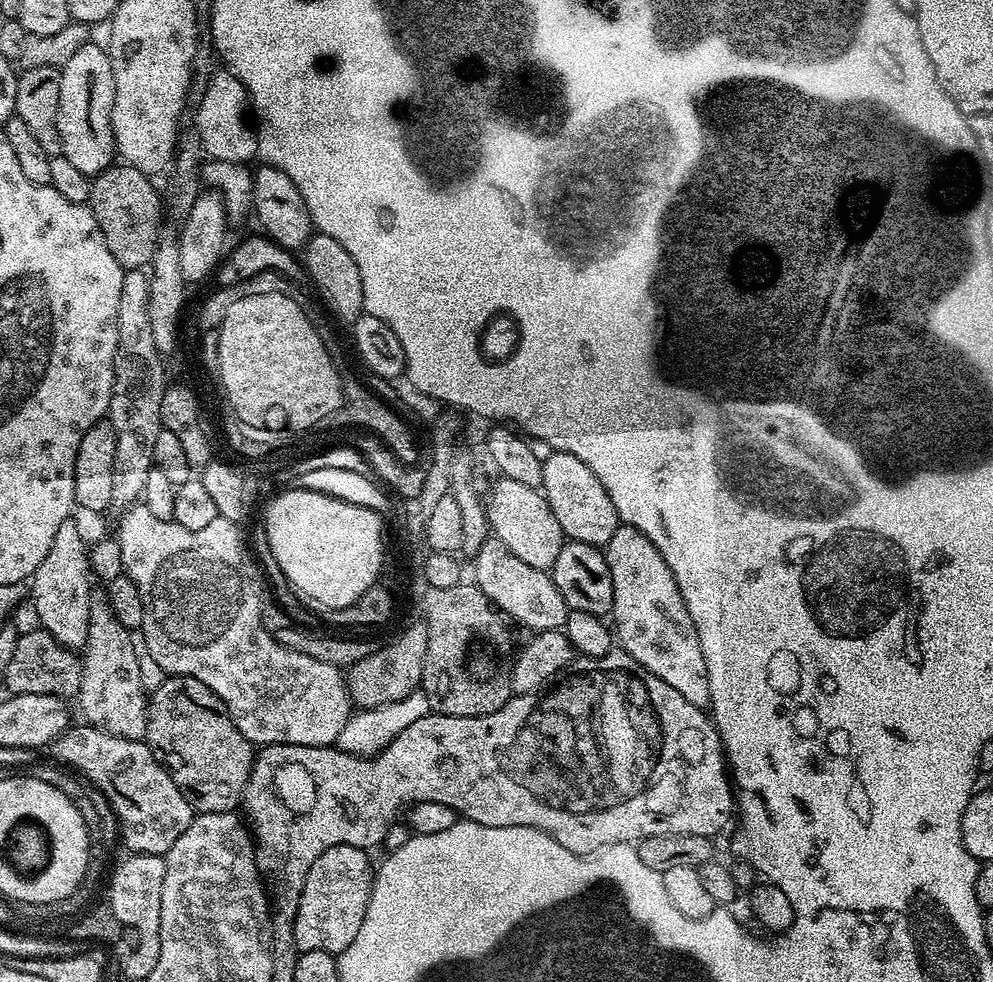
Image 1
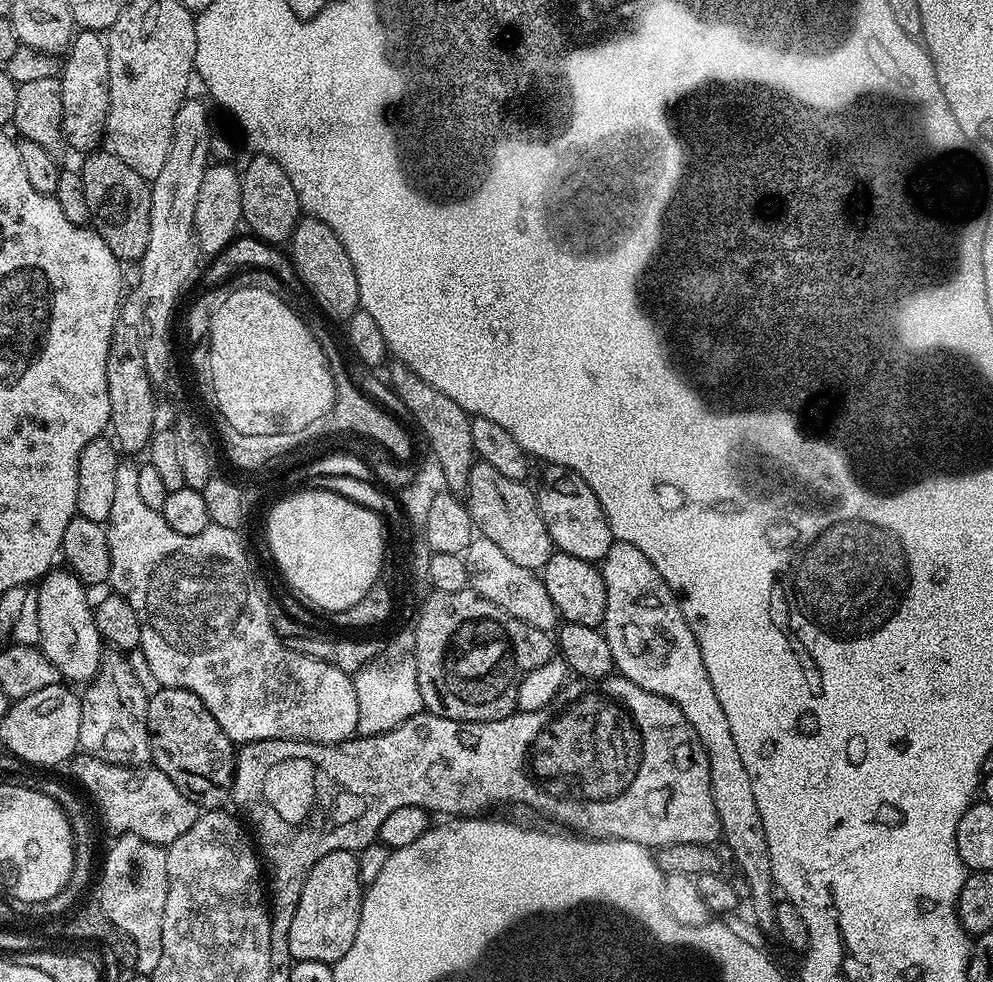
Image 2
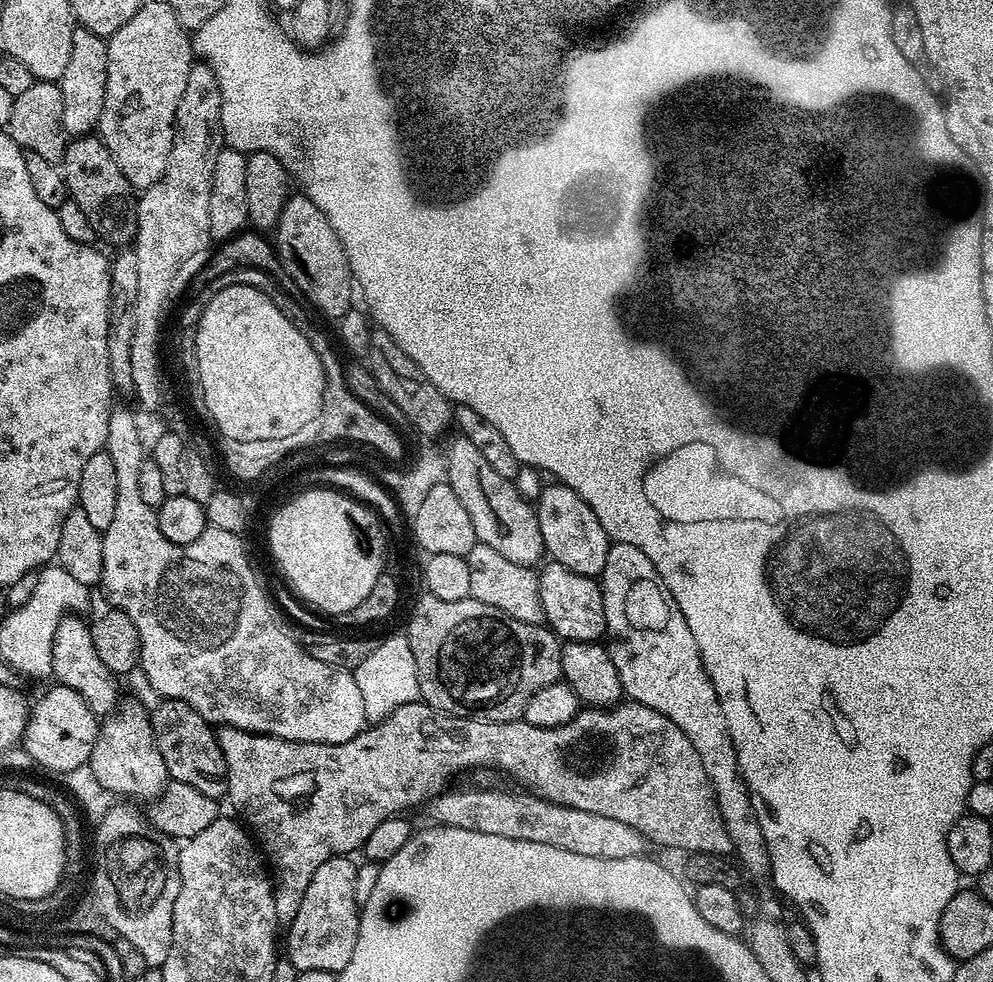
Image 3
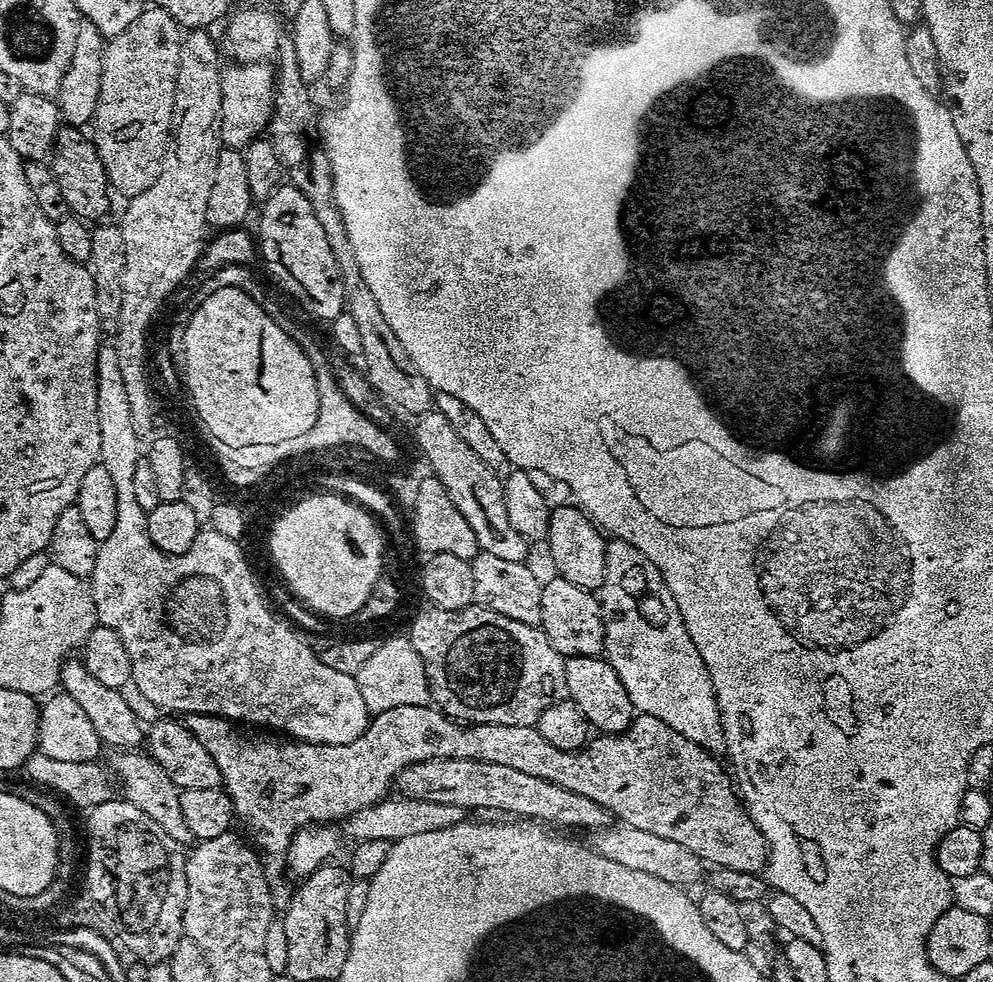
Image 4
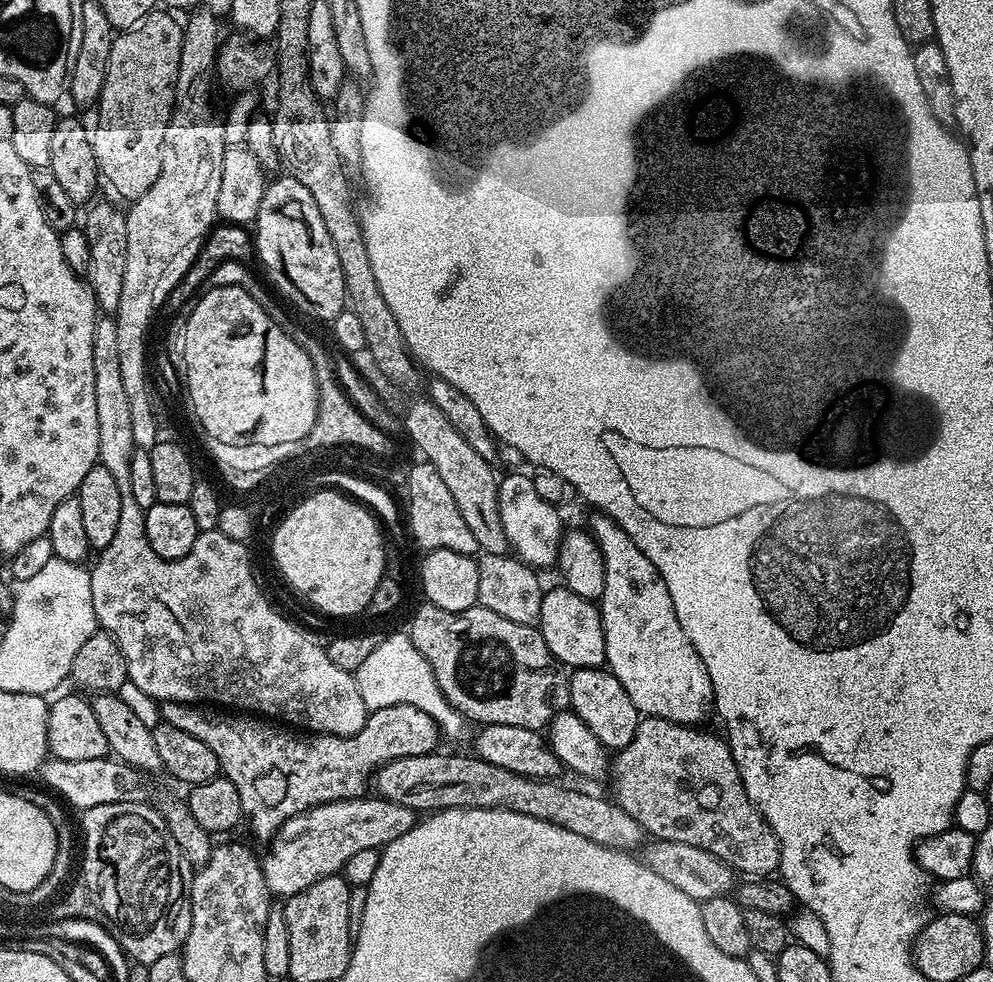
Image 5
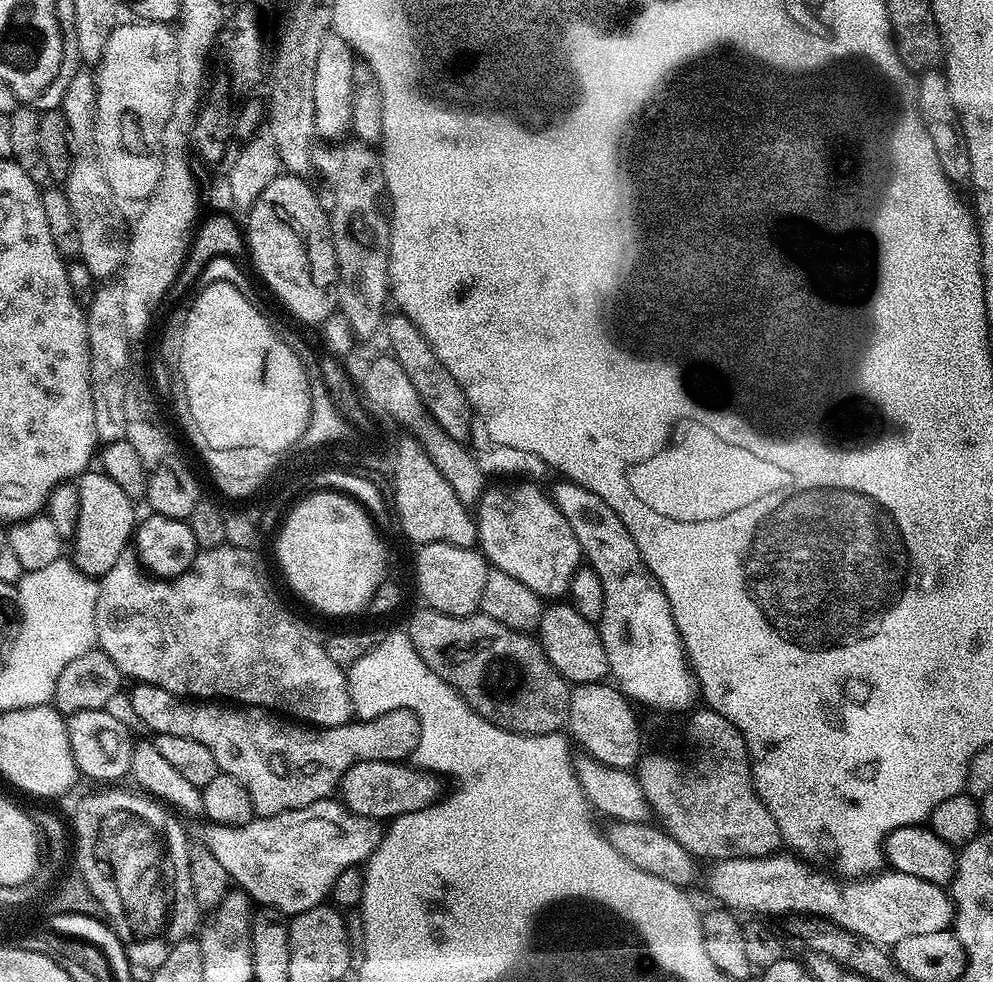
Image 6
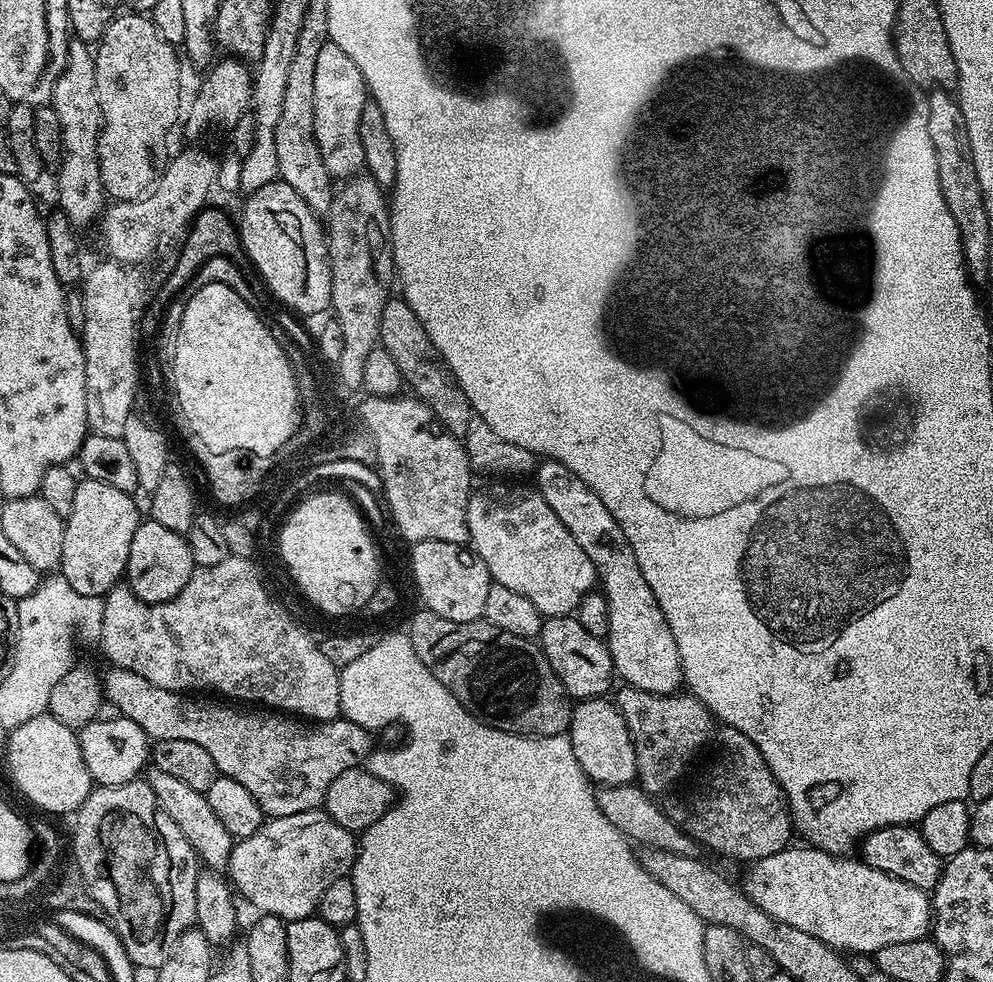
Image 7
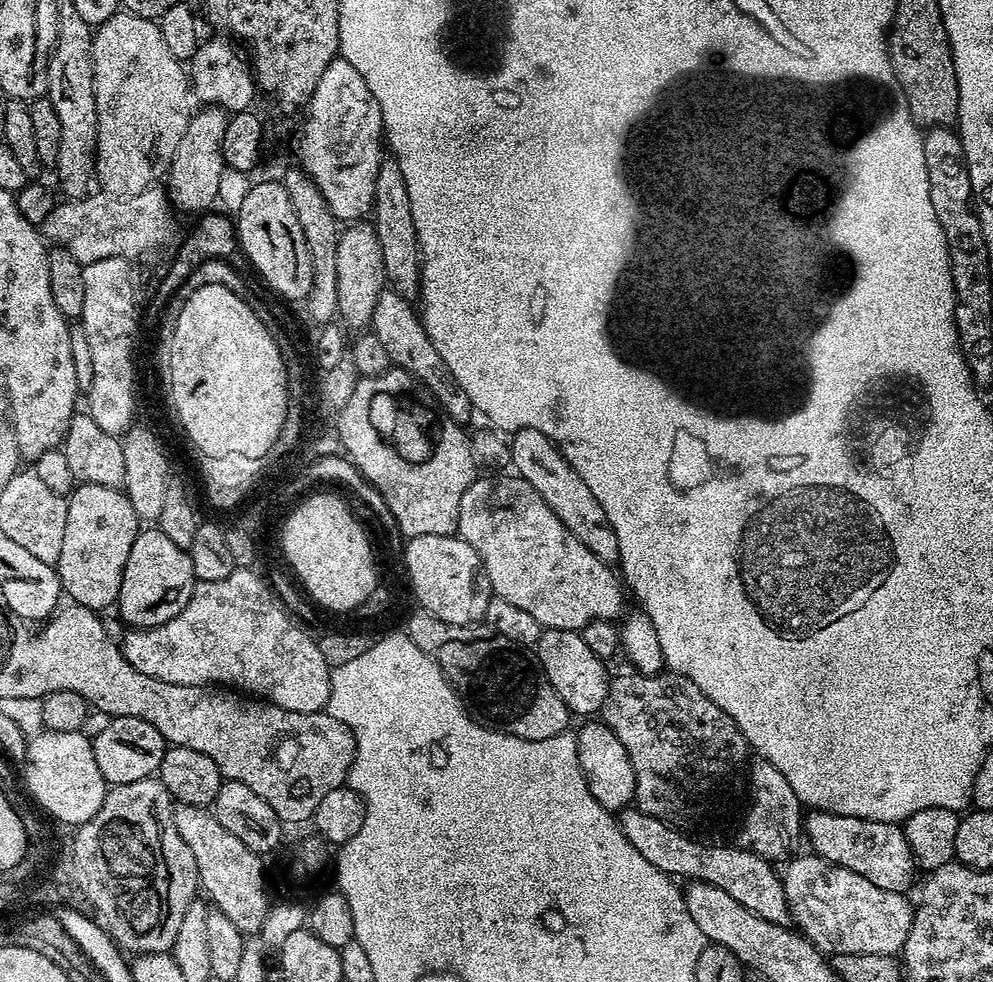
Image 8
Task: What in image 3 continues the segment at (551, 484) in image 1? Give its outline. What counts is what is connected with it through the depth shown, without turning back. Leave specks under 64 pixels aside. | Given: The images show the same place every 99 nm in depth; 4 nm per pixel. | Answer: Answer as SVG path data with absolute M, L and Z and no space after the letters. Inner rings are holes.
M552 482L549 488L548 485L541 487L534 507L538 526L542 530L545 553L555 563L574 570L574 574L599 577L606 566L610 541L598 518L594 518L594 510L590 510L590 506L586 506L586 502L582 502L574 490L559 482Z

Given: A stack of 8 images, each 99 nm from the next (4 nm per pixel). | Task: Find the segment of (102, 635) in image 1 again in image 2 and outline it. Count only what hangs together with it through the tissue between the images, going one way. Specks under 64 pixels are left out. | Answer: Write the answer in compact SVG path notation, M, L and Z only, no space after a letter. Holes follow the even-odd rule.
M119 650L105 651L100 657L96 677L80 696L82 730L79 751L111 764L147 765L152 759L148 745L148 698L149 693L144 692L142 686L138 686L138 678L134 678L127 655Z

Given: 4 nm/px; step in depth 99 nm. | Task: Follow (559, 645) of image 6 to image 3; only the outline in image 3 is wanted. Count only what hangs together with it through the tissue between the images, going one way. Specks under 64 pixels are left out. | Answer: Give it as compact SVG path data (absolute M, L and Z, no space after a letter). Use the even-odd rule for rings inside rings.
M555 562L545 563L538 575L544 619L561 641L596 642L607 633L604 593L593 577L574 574L574 570Z

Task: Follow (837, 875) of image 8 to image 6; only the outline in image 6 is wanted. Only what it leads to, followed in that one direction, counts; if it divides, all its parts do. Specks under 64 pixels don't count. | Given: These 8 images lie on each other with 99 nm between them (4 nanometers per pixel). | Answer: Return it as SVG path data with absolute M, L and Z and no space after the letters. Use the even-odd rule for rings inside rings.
M773 854L762 858L730 858L717 860L711 865L708 888L717 905L737 913L765 912L768 916L778 916L789 912L805 912L810 916L824 916L838 926L850 930L856 936L865 936L881 946L895 946L903 938L911 935L932 934L947 931L955 921L955 904L943 885L927 882L912 874L902 874L886 870L869 878L856 878L844 882L839 888L834 881L823 876L823 871L809 866L792 854Z

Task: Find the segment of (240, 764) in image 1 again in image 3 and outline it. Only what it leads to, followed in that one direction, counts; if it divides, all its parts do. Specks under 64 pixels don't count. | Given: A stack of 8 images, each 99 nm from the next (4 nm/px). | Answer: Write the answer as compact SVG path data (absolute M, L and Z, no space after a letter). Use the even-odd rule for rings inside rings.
M161 699L158 707L151 709L150 719L154 742L158 746L158 754L162 754L162 762L166 762L166 770L172 780L186 782L186 786L194 786L194 790L202 790L202 794L223 797L226 792L226 762L216 742L213 725L202 719L186 702Z

